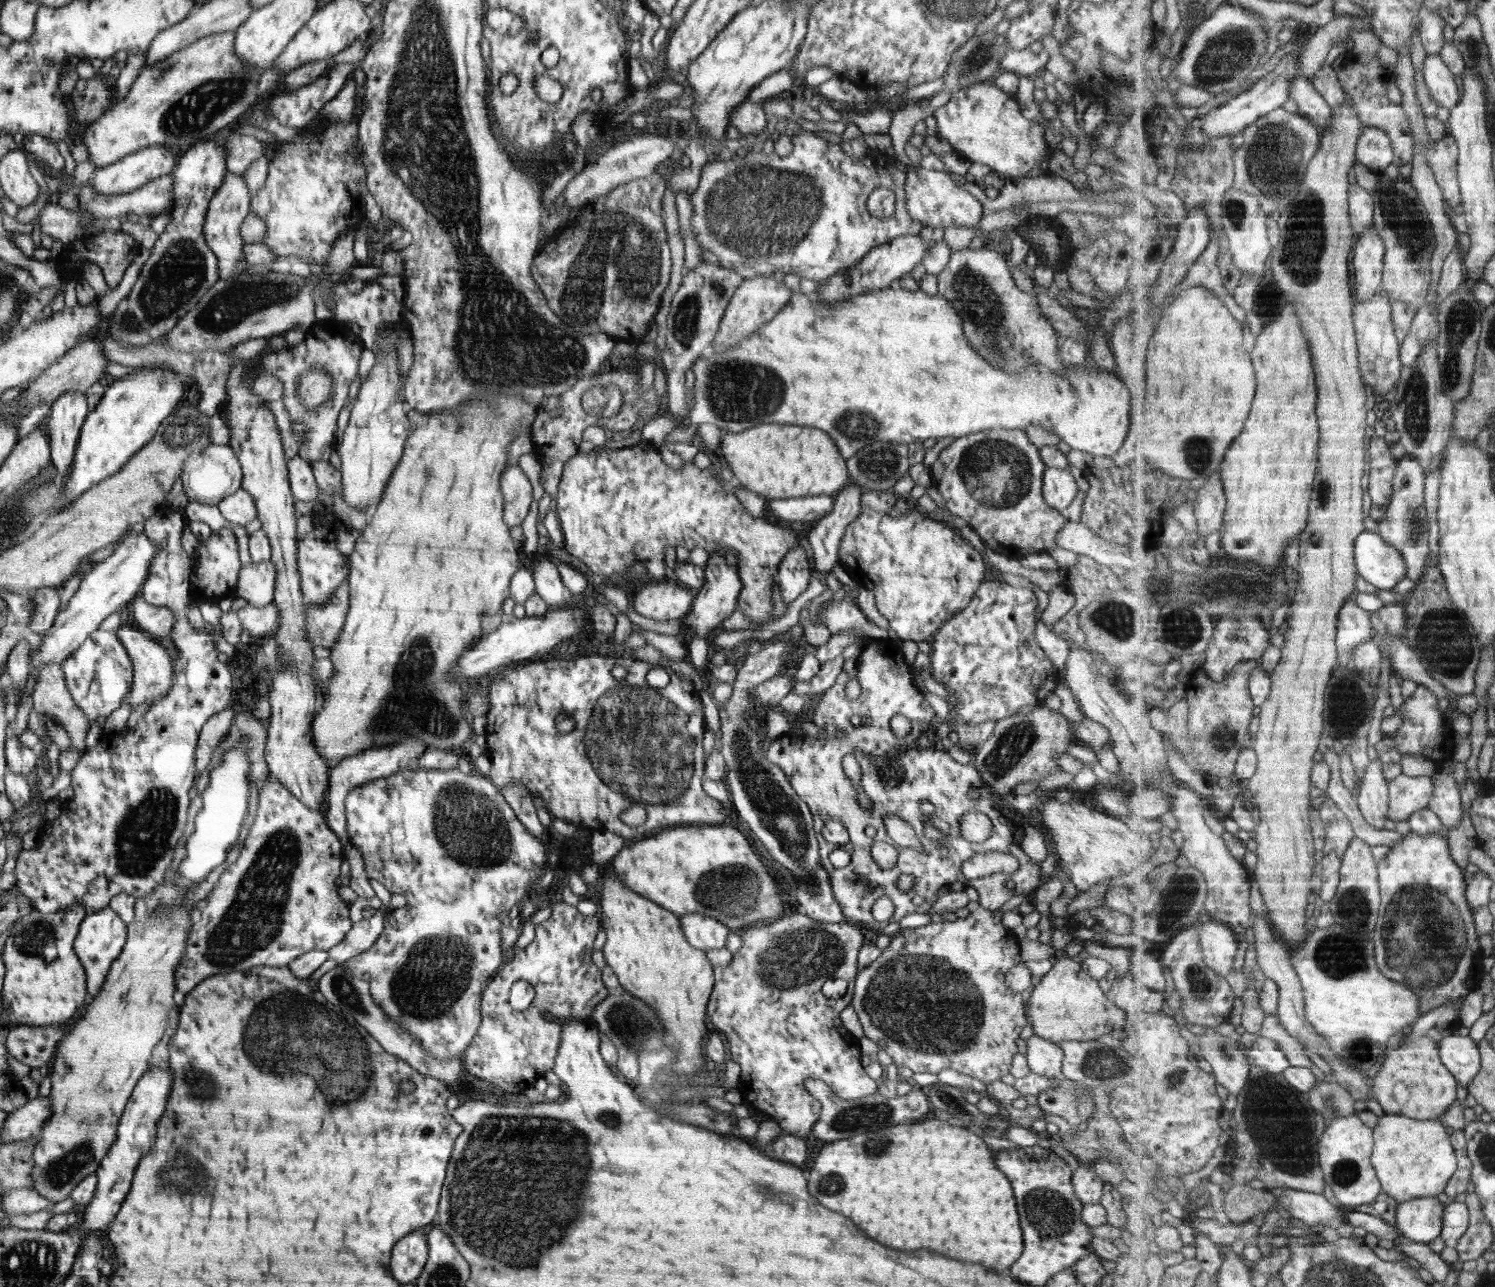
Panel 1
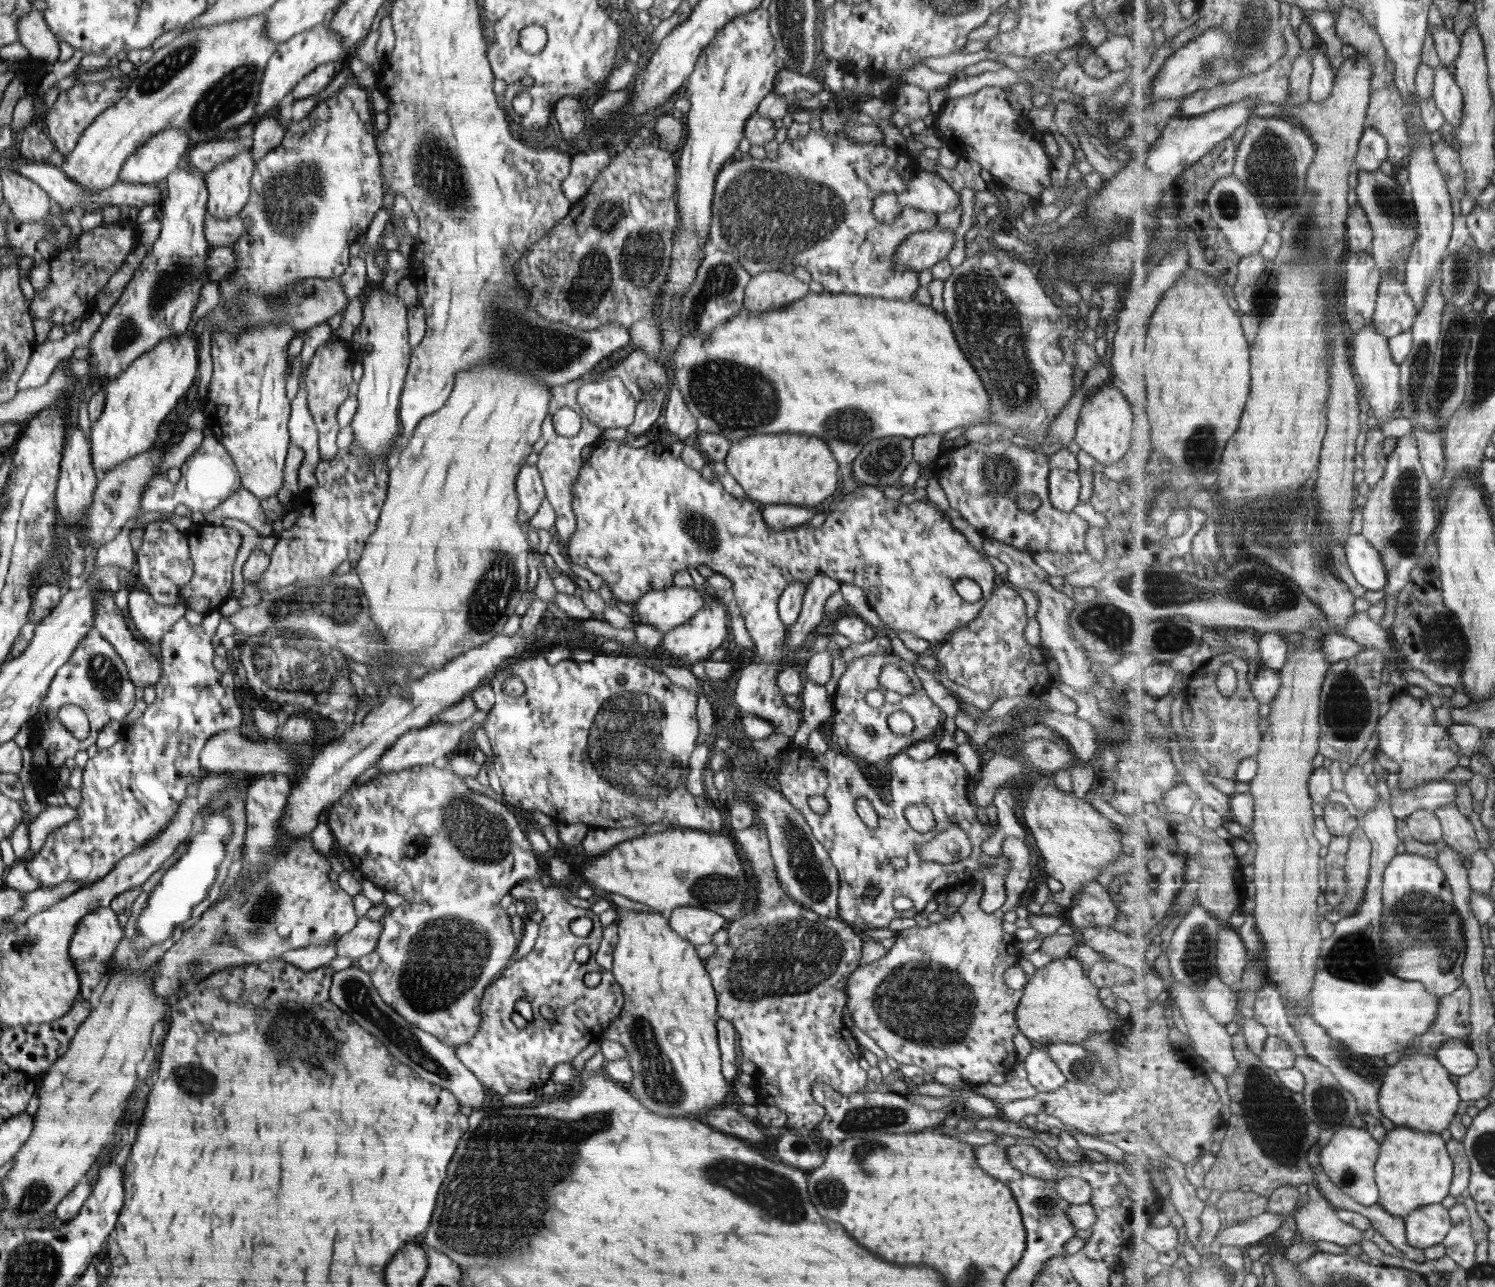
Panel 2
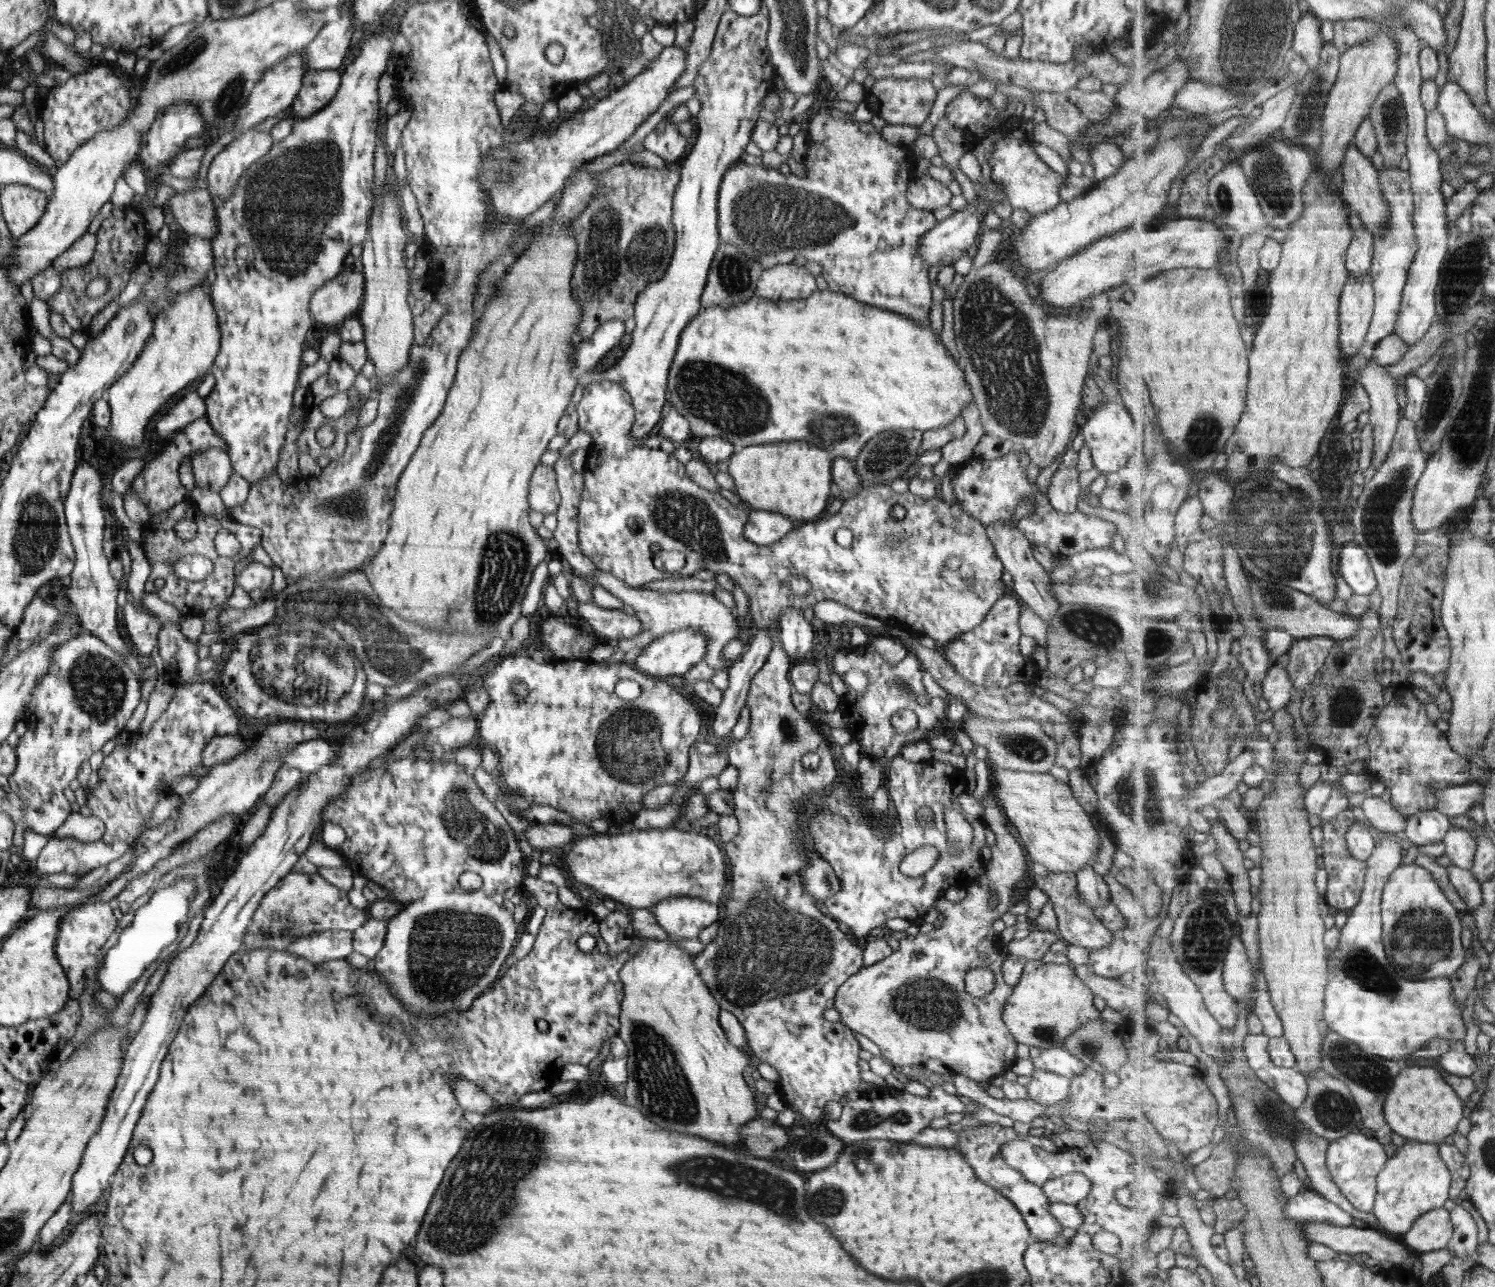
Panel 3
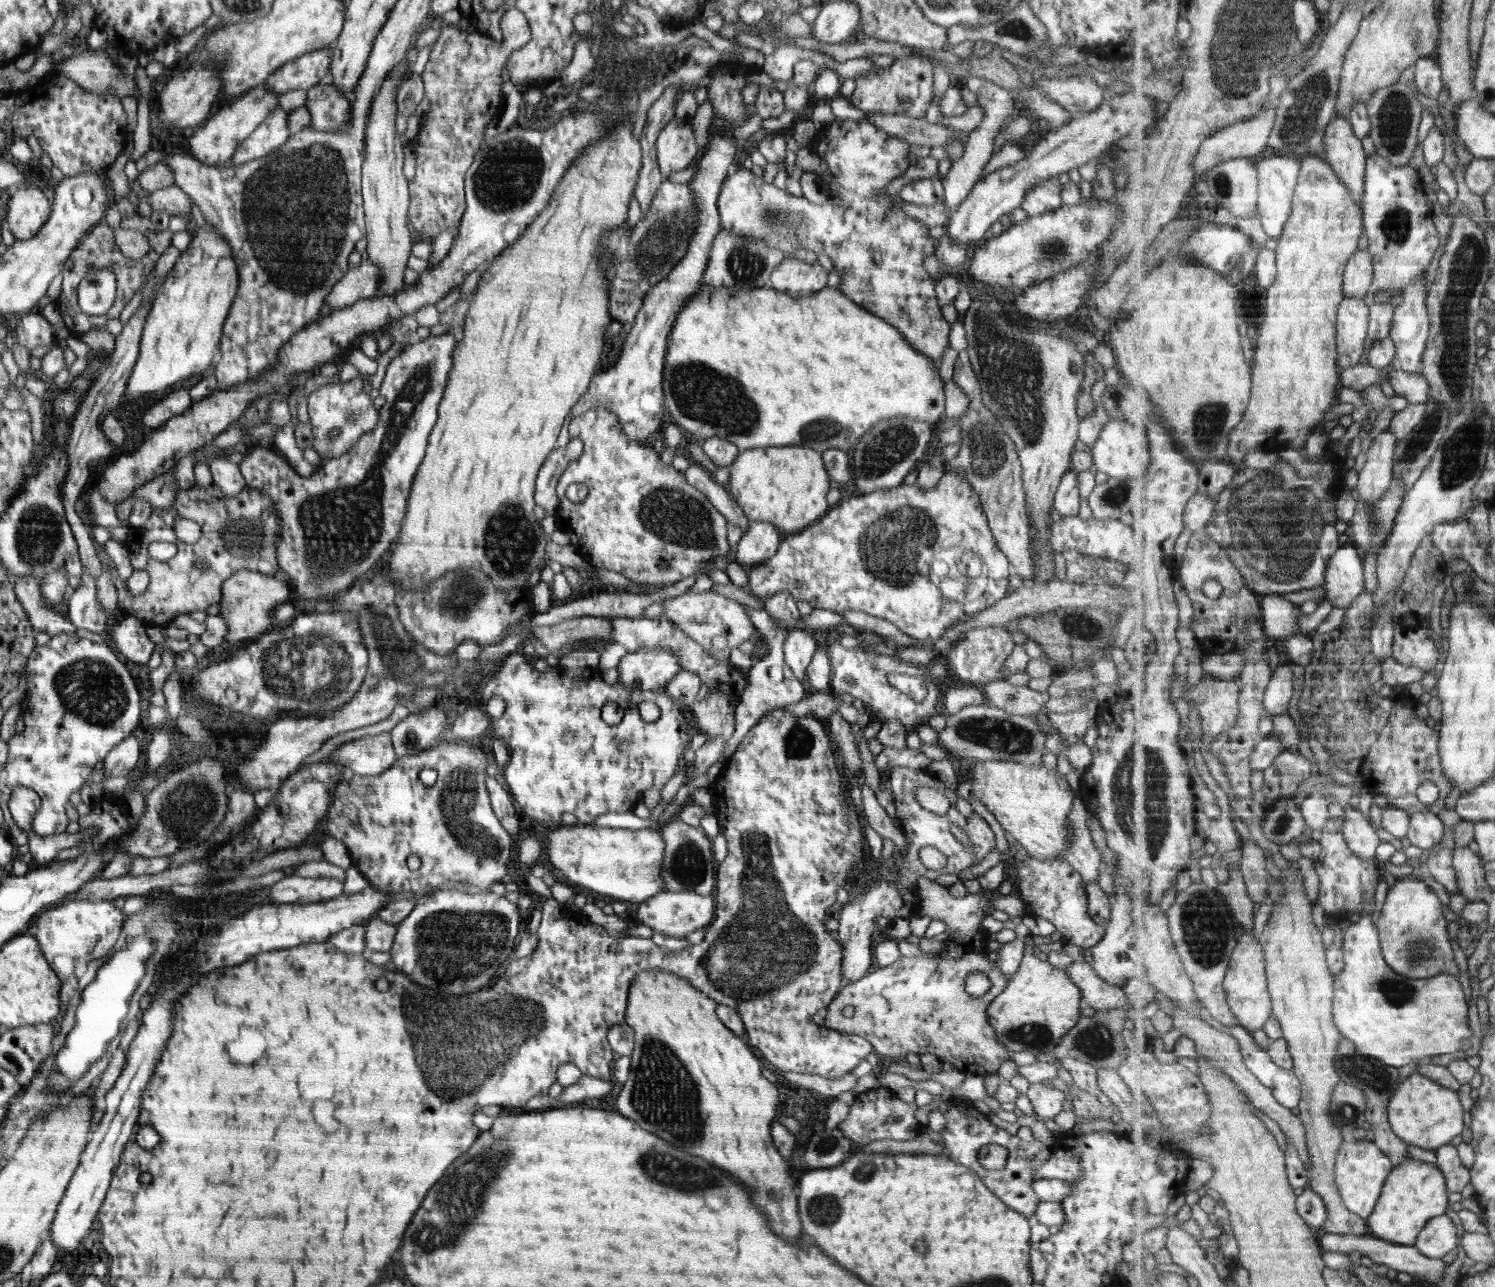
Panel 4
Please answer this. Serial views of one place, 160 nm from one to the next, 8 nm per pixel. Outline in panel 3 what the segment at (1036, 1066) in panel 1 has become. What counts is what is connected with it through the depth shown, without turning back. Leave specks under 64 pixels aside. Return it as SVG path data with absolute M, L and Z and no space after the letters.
M1036 1066L1031 1077L1031 1081L1026 1086L1028 1096L1046 1108L1060 1103L1068 1096L1069 1078L1055 1072L1039 1069Z

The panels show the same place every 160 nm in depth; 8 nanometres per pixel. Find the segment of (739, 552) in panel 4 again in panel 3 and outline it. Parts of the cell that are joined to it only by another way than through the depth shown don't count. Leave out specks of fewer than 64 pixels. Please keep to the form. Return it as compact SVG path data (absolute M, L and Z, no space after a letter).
M750 510L743 535L748 542L756 546L769 546L782 540L792 530L794 522L791 518L777 512Z

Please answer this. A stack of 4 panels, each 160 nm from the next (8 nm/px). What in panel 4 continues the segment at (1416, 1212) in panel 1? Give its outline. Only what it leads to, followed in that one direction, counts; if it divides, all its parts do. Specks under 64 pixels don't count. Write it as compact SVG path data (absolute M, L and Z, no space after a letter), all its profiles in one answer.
M1436 1216L1420 1233L1415 1245L1432 1258L1444 1258L1462 1245L1456 1220L1452 1216Z

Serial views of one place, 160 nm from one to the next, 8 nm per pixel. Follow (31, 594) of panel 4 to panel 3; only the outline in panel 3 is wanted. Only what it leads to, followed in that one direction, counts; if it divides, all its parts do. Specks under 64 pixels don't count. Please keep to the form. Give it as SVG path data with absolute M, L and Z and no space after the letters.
M36 595L24 611L23 622L19 624L16 632L17 638L33 642L35 638L52 628L59 618L60 614L56 608Z

